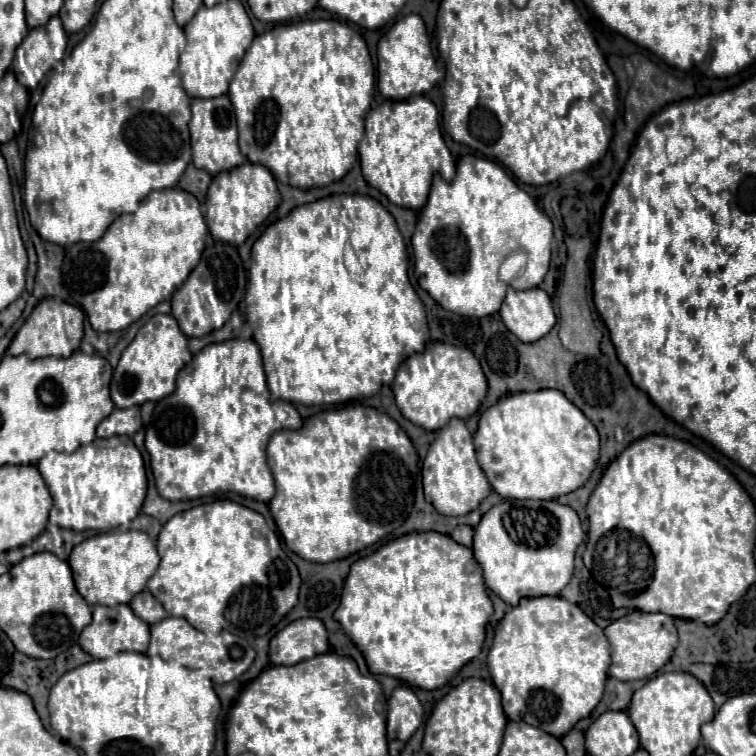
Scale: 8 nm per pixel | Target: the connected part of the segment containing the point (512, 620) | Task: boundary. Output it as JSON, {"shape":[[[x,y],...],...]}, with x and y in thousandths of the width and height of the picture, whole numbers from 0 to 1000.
{"shape":[[[743,788],[690,791],[688,799],[675,804],[661,820],[646,862],[648,894],[664,918],[664,937],[672,952],[704,958],[735,976],[743,976],[765,952],[775,950],[788,937],[799,918],[804,881],[807,857],[799,833],[788,828],[765,799],[757,799]]]}

